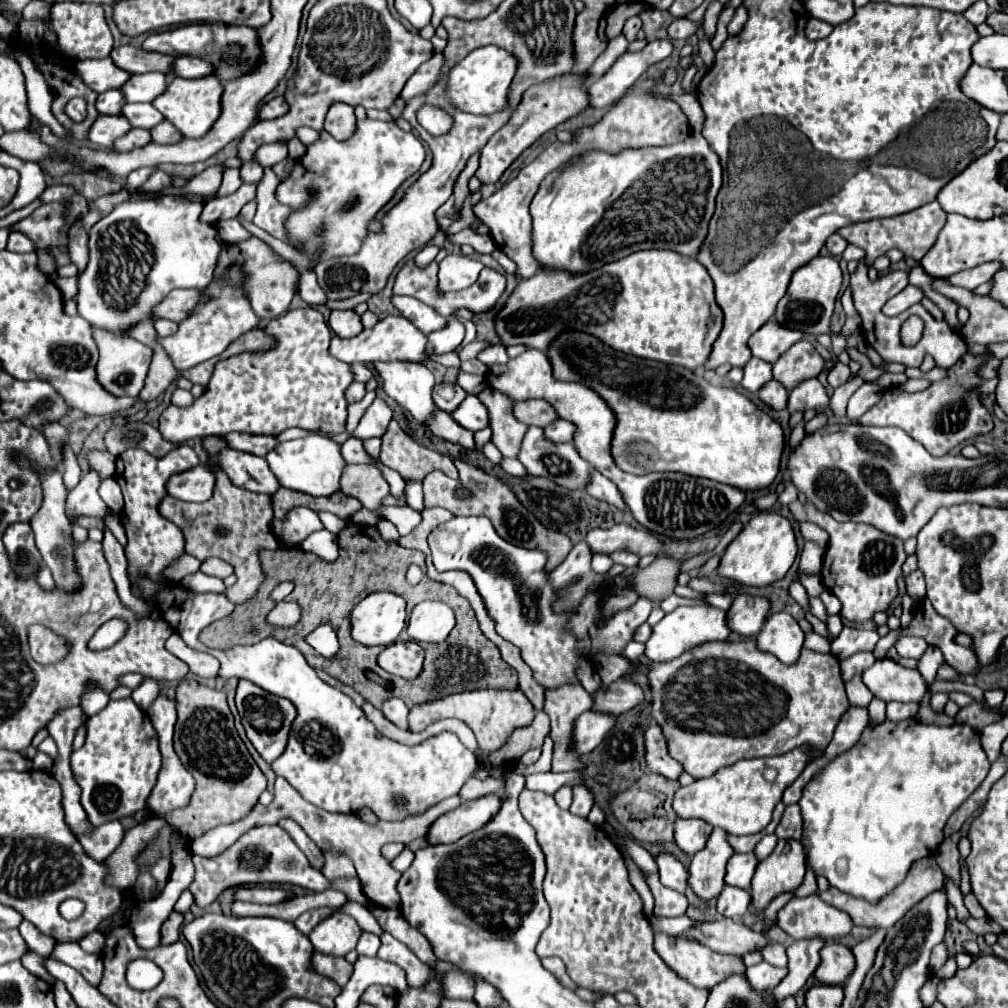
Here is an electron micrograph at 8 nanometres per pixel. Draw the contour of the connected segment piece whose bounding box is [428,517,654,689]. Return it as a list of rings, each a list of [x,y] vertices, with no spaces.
[[[454,517],[430,533],[428,545],[438,571],[460,569],[472,577],[488,615],[496,623],[496,631],[520,647],[522,659],[532,669],[536,683],[544,689],[580,683],[576,671],[582,659],[590,661],[596,653],[624,653],[624,647],[632,641],[636,629],[646,623],[654,607],[648,597],[640,597],[632,607],[604,617],[600,605],[602,589],[594,585],[586,591],[580,607],[554,613],[558,591],[548,581],[546,553],[504,541],[486,517]]]

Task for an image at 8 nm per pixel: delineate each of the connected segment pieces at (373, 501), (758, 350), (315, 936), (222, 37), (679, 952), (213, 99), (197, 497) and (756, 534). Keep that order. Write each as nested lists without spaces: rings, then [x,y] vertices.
[[[348,465],[344,479],[340,481],[340,491],[344,491],[344,495],[356,497],[370,511],[380,511],[384,505],[404,505],[390,495],[390,485],[372,465]]]
[[[770,319],[768,323],[764,323],[748,341],[752,355],[758,359],[764,359],[768,363],[776,363],[776,359],[796,341],[800,341],[804,337],[802,331],[796,329],[788,329],[782,323],[778,323],[776,319]]]
[[[332,913],[330,917],[326,917],[314,927],[308,939],[316,951],[344,957],[348,951],[356,947],[360,935],[362,935],[362,929],[350,915]]]
[[[202,23],[202,25],[180,25],[170,31],[152,33],[144,43],[144,51],[156,51],[156,53],[168,53],[168,55],[190,55],[190,57],[202,57],[210,63],[216,63],[216,77],[226,83],[228,79],[236,79],[250,71],[252,65],[256,65],[256,59],[260,55],[260,45],[256,45],[256,29],[250,27],[236,27],[236,25],[222,25],[222,23]]]
[[[656,931],[654,933],[654,947],[656,947],[658,955],[668,963],[668,967],[672,967],[678,975],[684,975],[684,979],[688,979],[696,987],[712,989],[716,983],[720,983],[720,979],[724,979],[724,975],[732,975],[732,971],[744,971],[744,963],[740,957],[720,955],[720,953],[712,951],[710,947],[694,941],[694,939],[670,937],[668,933]]]
[[[174,77],[172,83],[168,85],[168,91],[164,91],[164,95],[160,95],[160,99],[156,99],[156,103],[152,103],[152,105],[170,123],[174,123],[180,133],[184,133],[186,137],[200,139],[212,129],[212,125],[220,117],[222,91],[224,91],[224,87],[222,87],[222,83],[216,77],[212,77],[212,79],[198,79],[198,81],[196,79]]]
[[[200,463],[198,467],[172,475],[172,479],[168,481],[168,495],[182,501],[204,503],[212,497],[214,483],[216,483],[214,473],[208,469],[206,463]]]
[[[762,511],[754,514],[738,537],[726,547],[718,571],[728,579],[736,579],[736,583],[762,587],[782,579],[792,567],[796,555],[798,547],[790,521],[778,513]]]

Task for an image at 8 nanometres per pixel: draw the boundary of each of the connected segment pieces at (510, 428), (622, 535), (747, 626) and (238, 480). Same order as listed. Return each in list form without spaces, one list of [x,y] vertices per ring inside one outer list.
[[[492,387],[480,391],[478,399],[488,407],[494,445],[504,457],[516,457],[516,449],[520,449],[520,439],[524,437],[524,431],[528,427],[514,417],[514,401]]]
[[[614,525],[612,529],[592,529],[586,535],[586,543],[592,547],[594,553],[612,553],[616,549],[632,551],[638,557],[658,557],[662,553],[662,541],[656,535],[630,525]]]
[[[744,593],[734,599],[732,607],[728,609],[726,621],[732,633],[752,637],[758,635],[768,611],[770,611],[770,603],[764,597]]]
[[[224,449],[222,455],[218,455],[210,461],[210,465],[212,463],[218,463],[228,473],[232,483],[236,483],[238,487],[244,487],[248,491],[272,495],[280,489],[280,483],[278,483],[276,475],[272,475],[264,457],[248,455],[244,451],[236,451],[236,449]]]

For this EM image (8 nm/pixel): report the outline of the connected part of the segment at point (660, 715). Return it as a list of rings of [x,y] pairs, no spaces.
[[[754,639],[730,643],[730,641],[720,641],[720,643],[704,643],[704,647],[694,647],[692,651],[686,651],[680,655],[680,659],[668,661],[668,663],[646,663],[650,665],[650,689],[652,689],[652,717],[654,721],[662,727],[664,737],[668,739],[668,749],[670,755],[682,763],[684,771],[690,773],[692,777],[710,777],[718,769],[734,765],[740,759],[754,759],[754,757],[768,757],[768,755],[782,755],[788,753],[800,745],[816,745],[820,749],[826,749],[826,745],[832,741],[834,729],[842,717],[842,713],[848,709],[848,697],[844,691],[844,681],[840,675],[840,663],[834,655],[830,653],[816,653],[806,649],[806,653],[800,655],[800,659],[794,665],[784,665],[778,659],[772,659],[772,655],[764,655],[762,651],[756,651]]]

